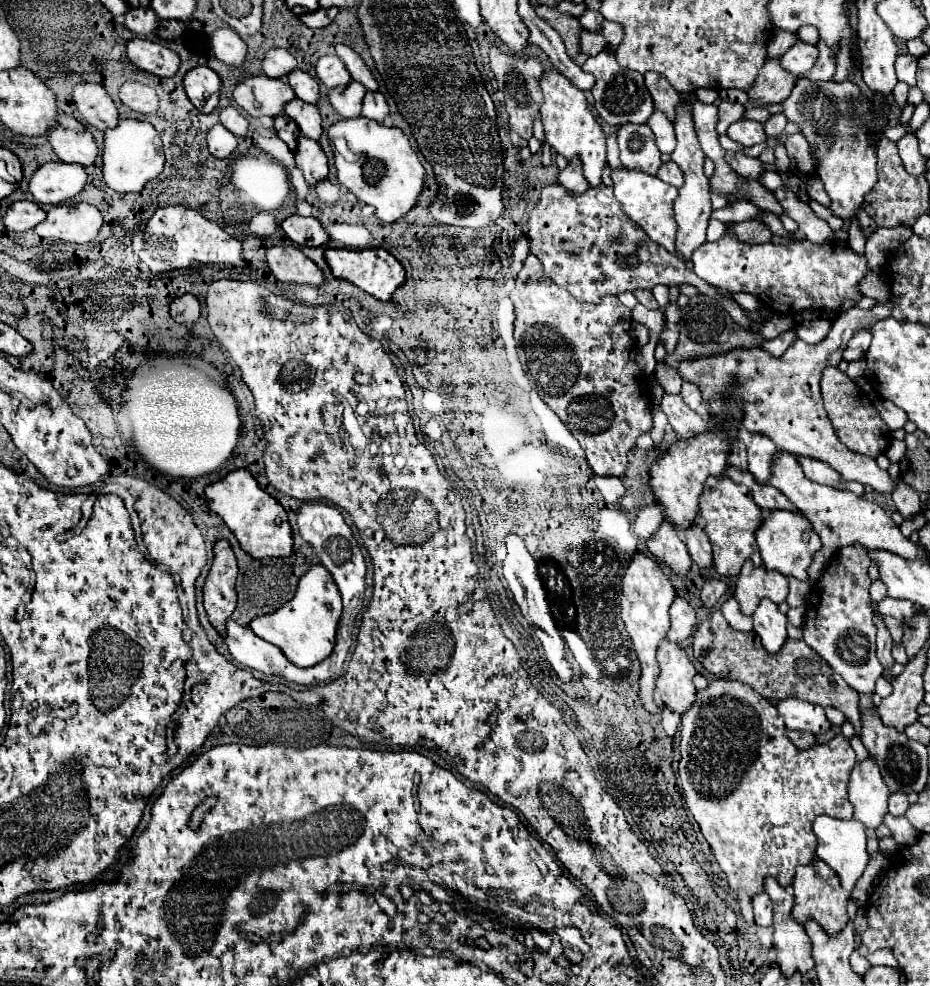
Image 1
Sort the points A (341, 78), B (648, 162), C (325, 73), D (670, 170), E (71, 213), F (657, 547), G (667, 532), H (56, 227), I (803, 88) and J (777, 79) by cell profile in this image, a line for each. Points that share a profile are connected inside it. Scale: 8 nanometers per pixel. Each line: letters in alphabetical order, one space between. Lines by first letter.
A C
B
D
E H
F G
I
J

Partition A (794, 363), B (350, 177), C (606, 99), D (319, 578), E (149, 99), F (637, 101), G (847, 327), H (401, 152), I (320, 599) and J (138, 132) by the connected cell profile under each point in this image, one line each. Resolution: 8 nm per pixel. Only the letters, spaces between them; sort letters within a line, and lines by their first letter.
A G
B H
C F
D I
E
J

